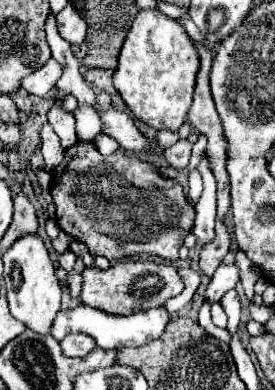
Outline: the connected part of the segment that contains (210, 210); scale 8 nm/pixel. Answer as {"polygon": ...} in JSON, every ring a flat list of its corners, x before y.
{"polygon":[[205,156,201,160,199,172,203,176,203,194,201,194,199,202,195,204,195,222,193,222,191,232,197,236,199,242,207,244,215,238,213,226,215,226,217,202,215,202,215,178,213,178,213,172,209,172,209,164,207,164]]}

